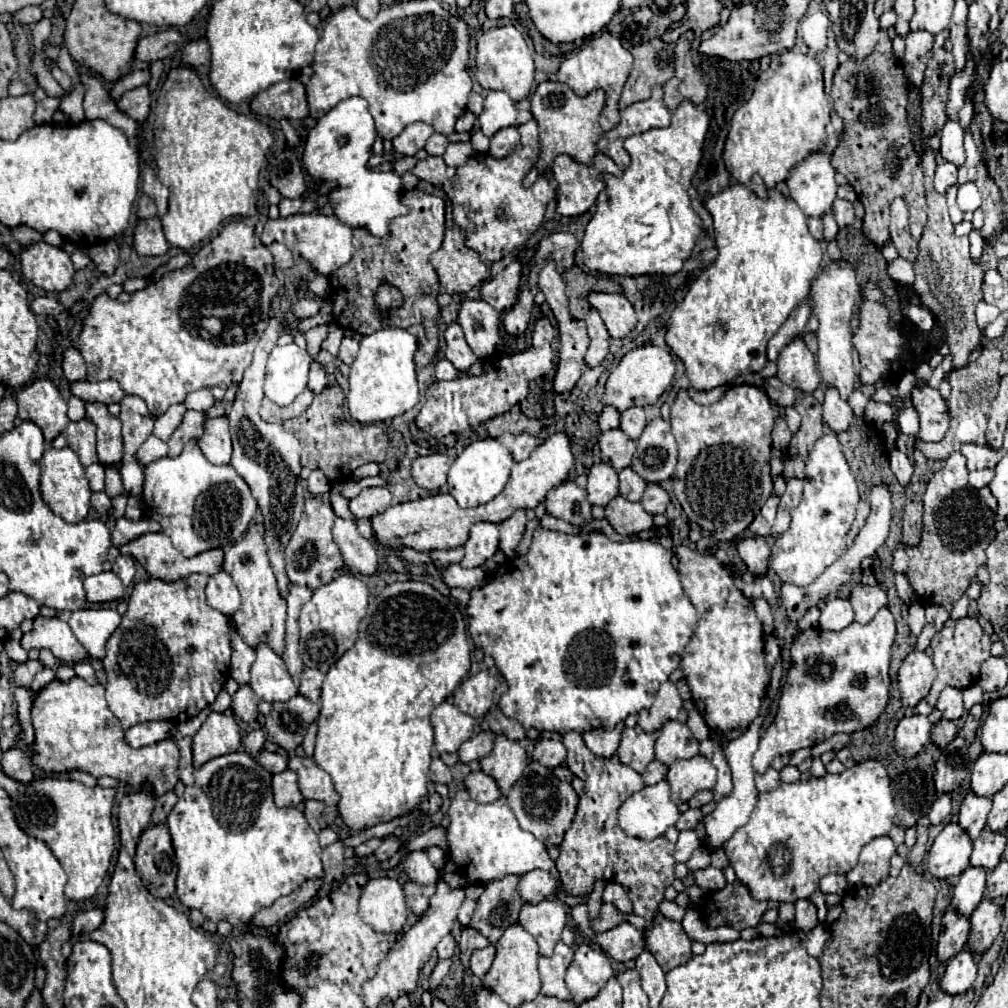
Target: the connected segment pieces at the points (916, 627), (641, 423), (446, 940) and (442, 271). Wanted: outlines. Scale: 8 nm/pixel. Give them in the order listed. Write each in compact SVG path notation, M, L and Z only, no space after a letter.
M916 602L916 604L912 604L912 606L910 606L908 626L910 626L912 634L916 634L916 636L918 636L918 634L922 632L924 624L926 624L926 618L924 618L924 606L922 606L920 602Z
M628 408L626 412L622 412L620 416L620 430L630 438L630 440L638 440L642 430L646 428L646 414L644 414L644 408Z
M448 934L448 936L444 936L444 938L438 942L438 946L436 946L438 958L440 958L440 960L452 958L452 954L454 954L454 948L456 948L456 942L454 942L454 938L452 938L450 934Z
M458 226L446 230L440 250L430 256L430 264L440 278L440 292L448 294L466 294L490 278L478 252L464 244L464 232Z

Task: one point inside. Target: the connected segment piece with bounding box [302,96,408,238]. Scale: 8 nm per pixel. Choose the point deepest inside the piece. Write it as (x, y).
(337, 149)

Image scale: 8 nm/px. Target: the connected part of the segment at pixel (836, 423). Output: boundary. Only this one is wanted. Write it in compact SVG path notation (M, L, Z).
M826 388L826 398L824 398L824 414L822 414L822 420L824 424L830 426L830 430L834 430L836 434L838 432L844 432L848 430L850 422L852 422L854 414L852 414L852 408L848 406L846 400L840 398L838 390L836 388Z

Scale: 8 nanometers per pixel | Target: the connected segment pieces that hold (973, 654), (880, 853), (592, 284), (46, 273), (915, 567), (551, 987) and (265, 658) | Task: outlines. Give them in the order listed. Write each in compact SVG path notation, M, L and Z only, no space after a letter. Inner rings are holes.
M964 616L964 618L958 618L958 620L948 620L942 630L934 636L932 640L932 650L934 650L934 668L938 670L938 676L928 692L926 698L920 700L920 704L914 708L916 714L924 714L928 716L934 706L936 706L936 700L940 696L940 692L946 688L946 686L954 686L954 688L968 688L972 684L978 682L978 674L980 674L980 664L984 660L988 660L992 654L990 654L990 636L984 632L984 628L978 624L976 618L972 616Z
M880 836L868 842L862 852L858 864L846 874L848 886L878 886L888 878L890 858L896 854L896 846L888 836Z
M572 266L562 274L566 284L566 296L570 300L570 314L574 318L584 318L590 310L588 294L590 292L622 292L622 286L614 282L610 276L592 276L584 274L578 266Z
M34 242L22 248L20 270L28 280L48 292L62 292L72 286L74 266L70 256L46 242Z
M952 452L944 460L944 468L934 472L934 476L928 482L926 494L924 494L924 528L922 528L922 540L914 548L906 548L906 554L910 556L910 568L906 572L908 582L916 590L916 594L922 598L922 604L936 604L944 606L948 612L952 610L954 602L966 592L970 580L976 576L976 570L980 564L986 562L984 550L988 544L996 538L994 528L994 512L984 504L980 504L980 496L976 488L968 484L968 470L966 460L960 452Z
M558 942L554 948L554 954L544 958L540 956L538 970L540 970L540 982L542 982L542 994L554 996L558 1000L572 1000L572 994L566 988L564 974L568 964L572 962L574 948L566 946L564 942Z
M266 644L256 646L256 660L250 668L248 686L258 698L266 702L288 702L298 694L298 688L292 682L284 660Z

